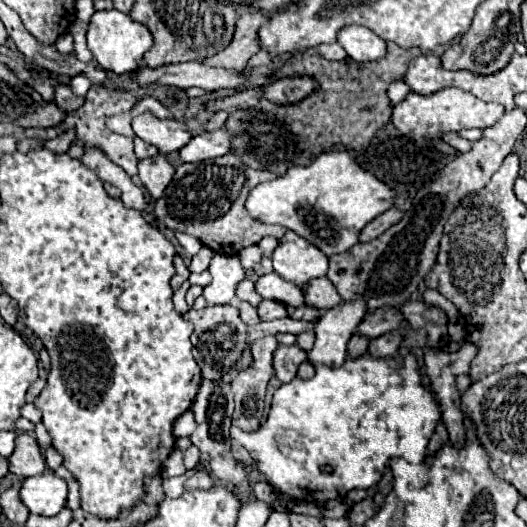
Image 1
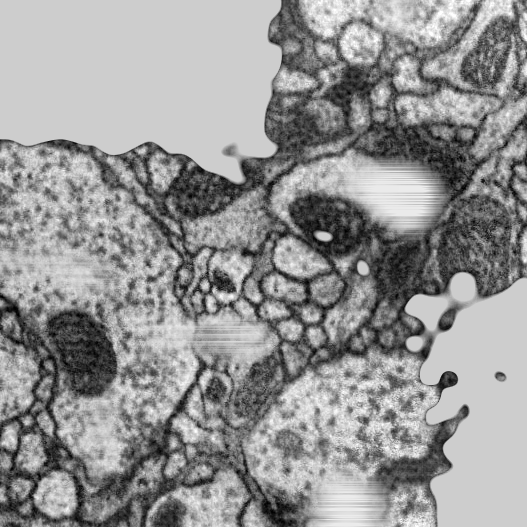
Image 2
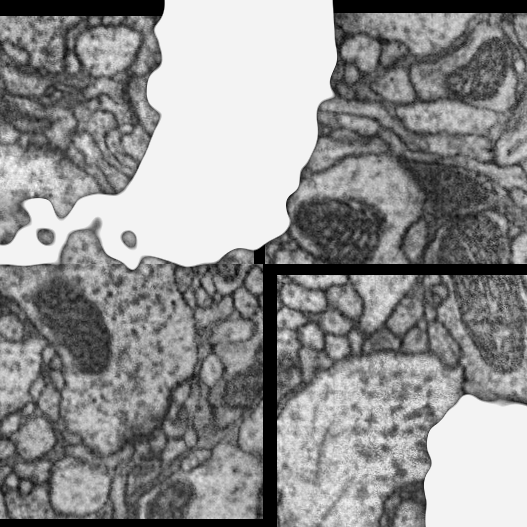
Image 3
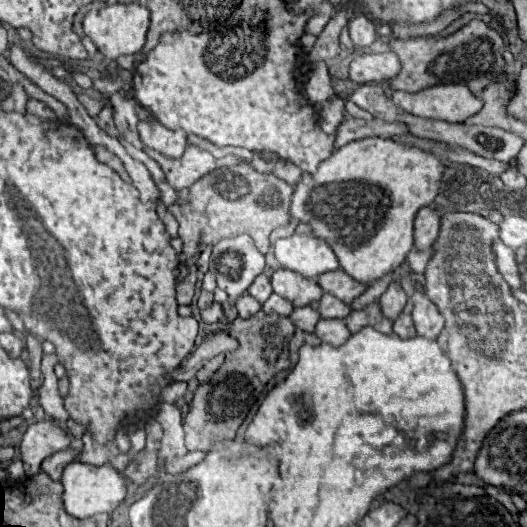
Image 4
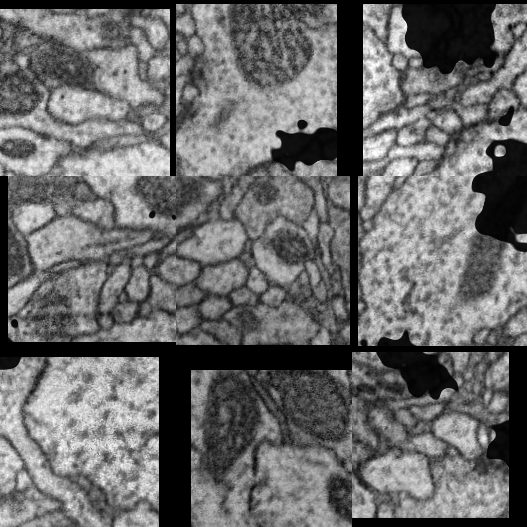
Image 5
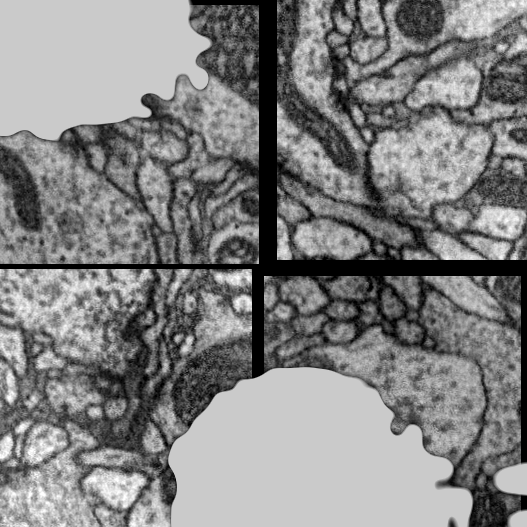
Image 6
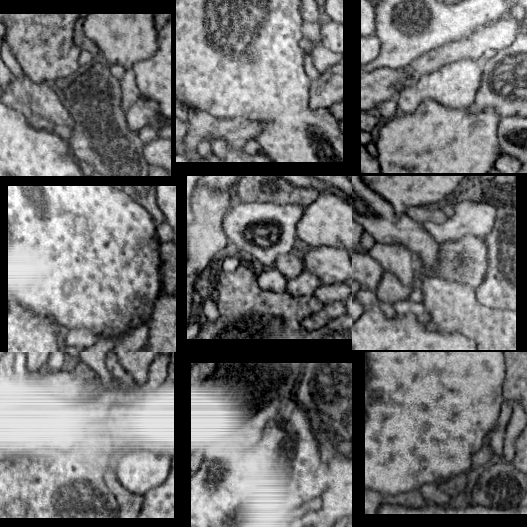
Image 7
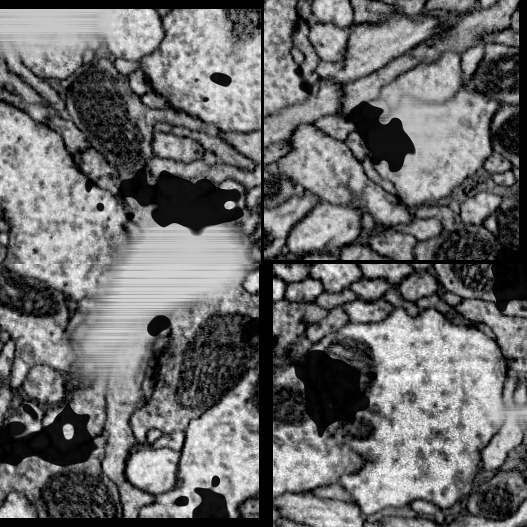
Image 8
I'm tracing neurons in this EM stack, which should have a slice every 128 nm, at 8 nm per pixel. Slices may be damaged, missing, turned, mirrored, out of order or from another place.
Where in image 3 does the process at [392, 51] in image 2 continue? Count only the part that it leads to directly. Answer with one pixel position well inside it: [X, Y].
[392, 51]

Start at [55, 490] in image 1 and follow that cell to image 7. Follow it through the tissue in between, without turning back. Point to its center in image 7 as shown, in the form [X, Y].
[139, 470]

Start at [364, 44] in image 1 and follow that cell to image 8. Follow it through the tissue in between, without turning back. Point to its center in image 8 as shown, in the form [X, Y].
[332, 6]

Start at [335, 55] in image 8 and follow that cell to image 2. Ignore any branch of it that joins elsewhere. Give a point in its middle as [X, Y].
[406, 77]

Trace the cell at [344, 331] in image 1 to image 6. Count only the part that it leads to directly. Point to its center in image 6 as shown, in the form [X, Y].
[434, 160]

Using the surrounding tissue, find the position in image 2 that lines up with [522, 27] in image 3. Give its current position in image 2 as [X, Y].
[521, 15]

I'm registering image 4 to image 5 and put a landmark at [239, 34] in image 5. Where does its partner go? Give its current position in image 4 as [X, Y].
[272, 30]

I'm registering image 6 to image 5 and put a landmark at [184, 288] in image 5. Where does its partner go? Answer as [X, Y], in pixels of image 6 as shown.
[333, 307]

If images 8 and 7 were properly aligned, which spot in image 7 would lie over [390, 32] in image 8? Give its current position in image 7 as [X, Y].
[408, 33]

